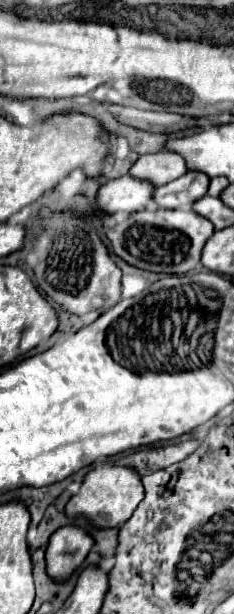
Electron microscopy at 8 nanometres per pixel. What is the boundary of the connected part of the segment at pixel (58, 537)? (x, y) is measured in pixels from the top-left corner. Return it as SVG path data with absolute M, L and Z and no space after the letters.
M79 526L59 528L49 538L45 550L47 576L59 584L67 582L73 576L73 572L83 564L93 544L93 538Z

